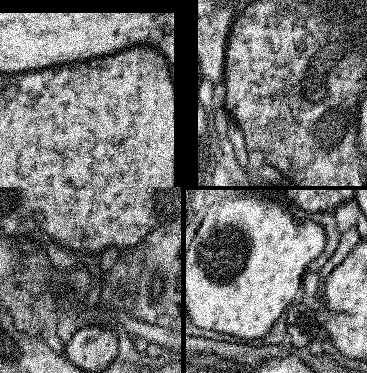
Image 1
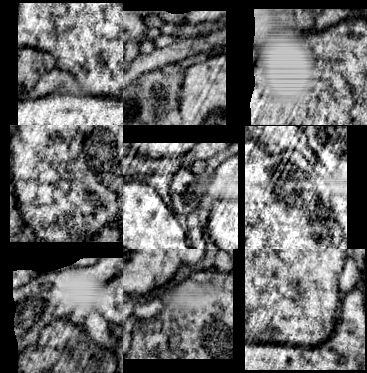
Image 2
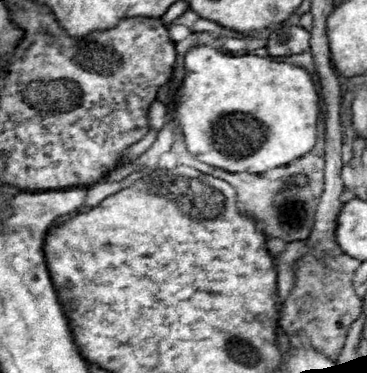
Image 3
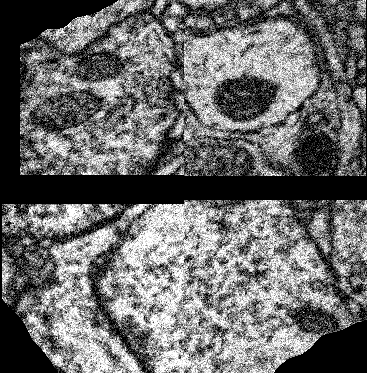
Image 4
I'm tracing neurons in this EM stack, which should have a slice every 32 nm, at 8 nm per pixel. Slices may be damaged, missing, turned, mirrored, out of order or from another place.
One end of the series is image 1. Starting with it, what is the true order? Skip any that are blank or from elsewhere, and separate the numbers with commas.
1, 2, 3, 4

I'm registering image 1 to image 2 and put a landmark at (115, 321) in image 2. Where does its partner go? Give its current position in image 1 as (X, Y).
(83, 329)

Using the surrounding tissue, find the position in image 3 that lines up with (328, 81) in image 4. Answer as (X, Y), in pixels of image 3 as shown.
(323, 148)

